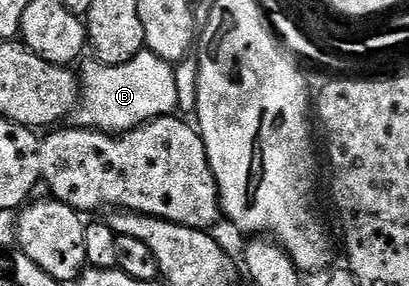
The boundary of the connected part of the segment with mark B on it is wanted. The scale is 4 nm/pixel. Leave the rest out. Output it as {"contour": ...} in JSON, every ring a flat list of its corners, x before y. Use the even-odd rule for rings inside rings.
{"contour":[[148,48,127,60,127,64,102,66,96,60,90,63,79,74,81,96,75,111,78,127,119,135,136,126,143,126,154,118,172,115,178,109,175,69]]}

